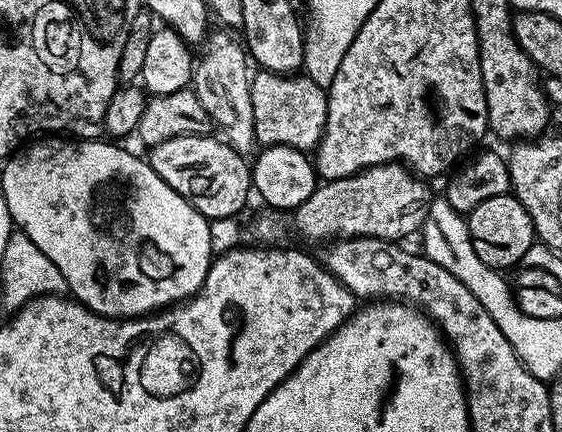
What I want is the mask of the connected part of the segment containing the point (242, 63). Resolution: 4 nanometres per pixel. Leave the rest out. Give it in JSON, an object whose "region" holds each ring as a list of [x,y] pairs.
{"region":[[[209,31],[203,45],[204,57],[197,59],[192,73],[191,89],[196,93],[202,110],[206,110],[209,121],[220,127],[219,135],[225,144],[241,154],[248,154],[257,147],[254,134],[254,106],[250,106],[252,76],[248,72],[250,57],[241,41],[231,31]]]}

